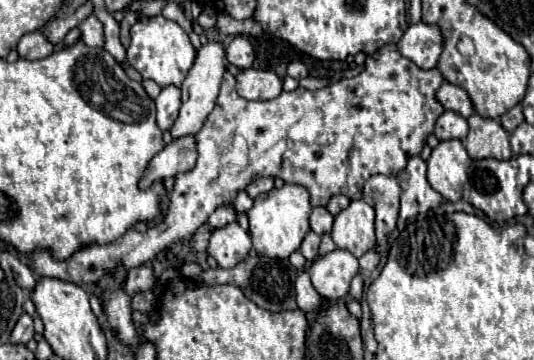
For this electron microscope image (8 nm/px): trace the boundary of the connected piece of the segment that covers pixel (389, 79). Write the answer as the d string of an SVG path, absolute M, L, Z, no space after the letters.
M394 43L380 47L376 53L366 57L364 69L352 79L340 79L334 85L328 85L318 91L308 91L298 87L294 91L282 91L276 99L270 101L246 101L236 93L236 81L232 73L224 73L220 95L216 107L204 121L202 129L196 133L198 159L192 171L178 173L176 185L170 195L170 207L166 217L158 225L150 225L144 233L134 229L126 231L118 241L108 245L84 245L72 253L72 257L58 261L48 249L32 251L32 273L56 277L62 281L72 281L76 285L94 285L100 277L114 273L120 265L124 269L140 267L146 261L152 261L160 251L168 249L172 243L188 239L196 229L210 217L210 213L222 203L232 203L238 191L246 189L256 177L280 177L286 183L302 185L310 193L312 207L326 205L334 195L346 195L348 199L360 199L364 181L372 175L396 175L406 167L408 159L420 155L426 139L432 135L436 119L444 113L440 101L436 101L436 89L444 83L444 77L438 69L420 69L412 65L406 57L396 51Z

